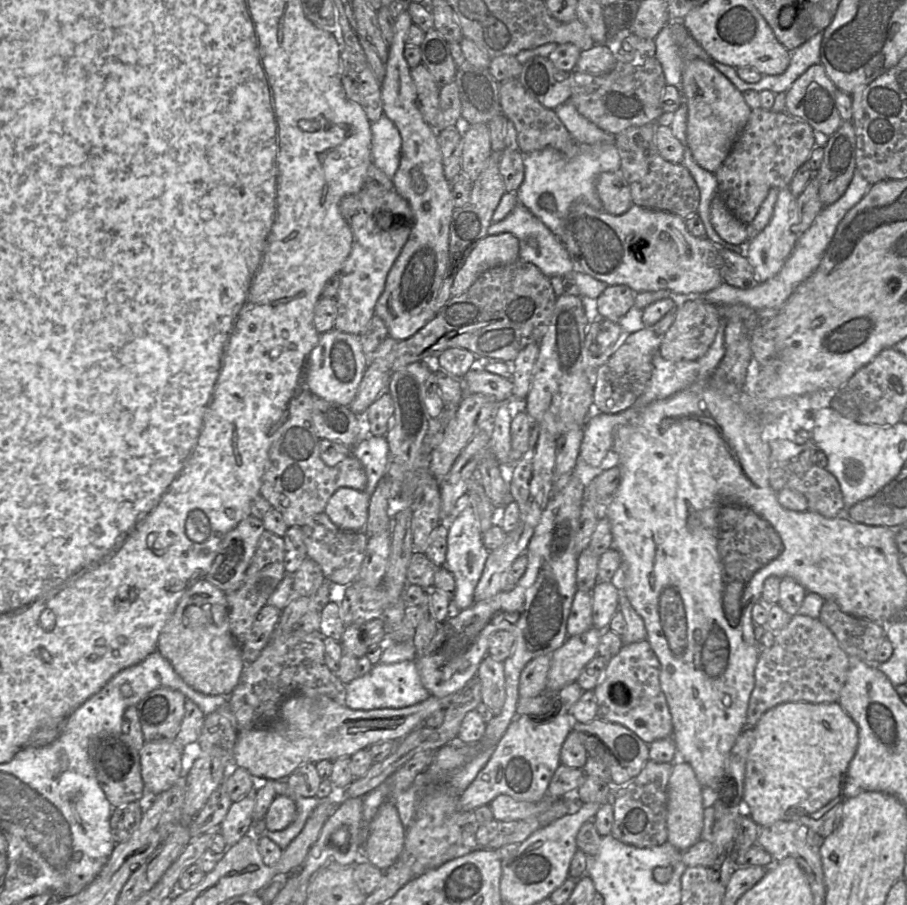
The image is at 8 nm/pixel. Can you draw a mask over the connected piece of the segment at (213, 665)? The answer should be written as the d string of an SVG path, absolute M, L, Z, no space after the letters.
M206 579L197 580L179 600L174 613L160 632L156 650L170 662L174 671L188 686L206 695L228 697L237 686L245 666L241 646L230 632L226 593Z

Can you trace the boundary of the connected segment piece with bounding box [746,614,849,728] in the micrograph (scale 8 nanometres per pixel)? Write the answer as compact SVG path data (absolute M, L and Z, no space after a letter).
M797 614L781 630L774 632L774 643L769 651L760 653L755 667L755 685L751 693L746 727L754 728L762 715L786 702L832 703L838 702L847 680L849 655L840 647L834 634L818 618Z

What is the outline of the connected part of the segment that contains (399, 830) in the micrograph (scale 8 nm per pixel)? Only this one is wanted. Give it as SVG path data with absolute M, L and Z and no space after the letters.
M384 802L370 824L362 860L382 871L387 870L403 851L405 830L395 804Z

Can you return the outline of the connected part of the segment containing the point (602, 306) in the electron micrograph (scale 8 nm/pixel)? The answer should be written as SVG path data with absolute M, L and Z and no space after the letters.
M608 285L597 298L599 313L612 321L619 321L634 307L637 293L626 285Z

